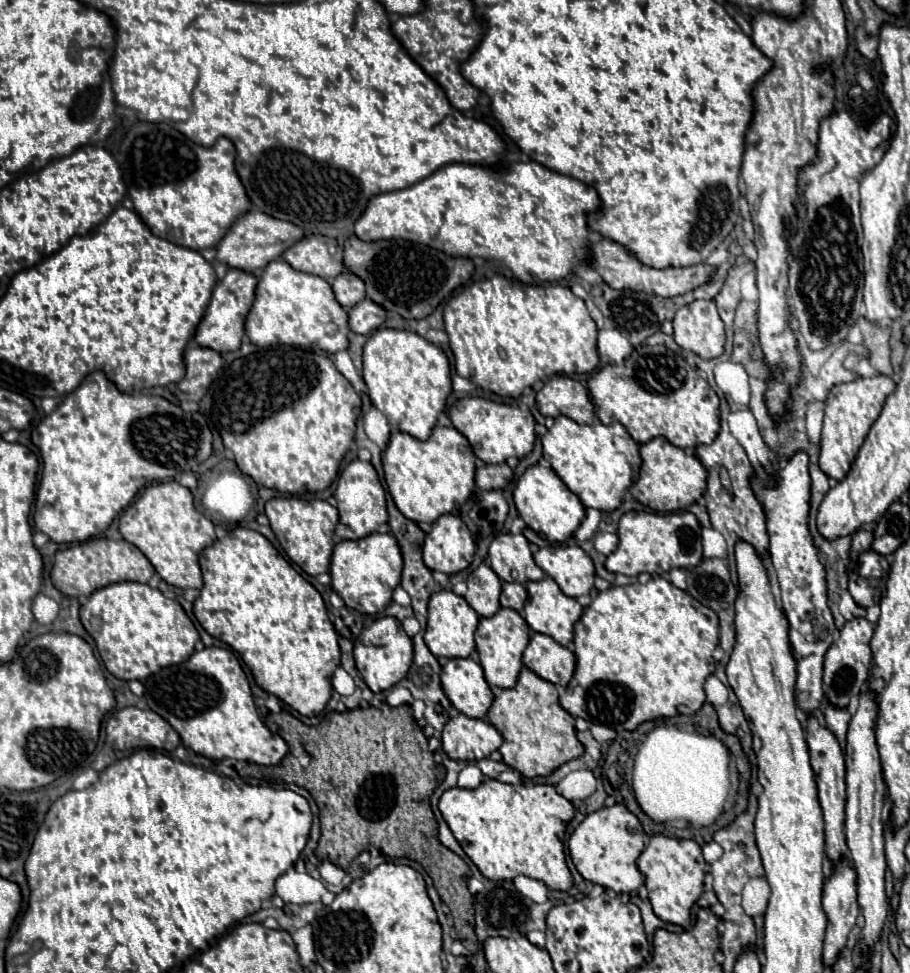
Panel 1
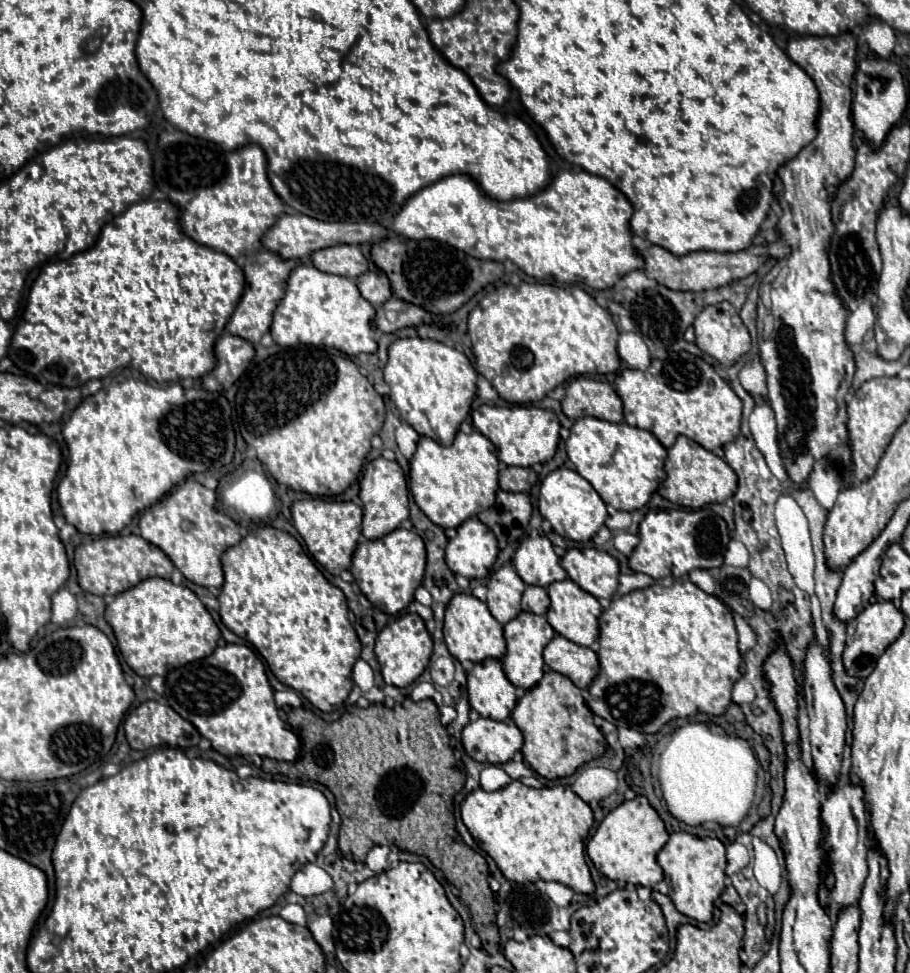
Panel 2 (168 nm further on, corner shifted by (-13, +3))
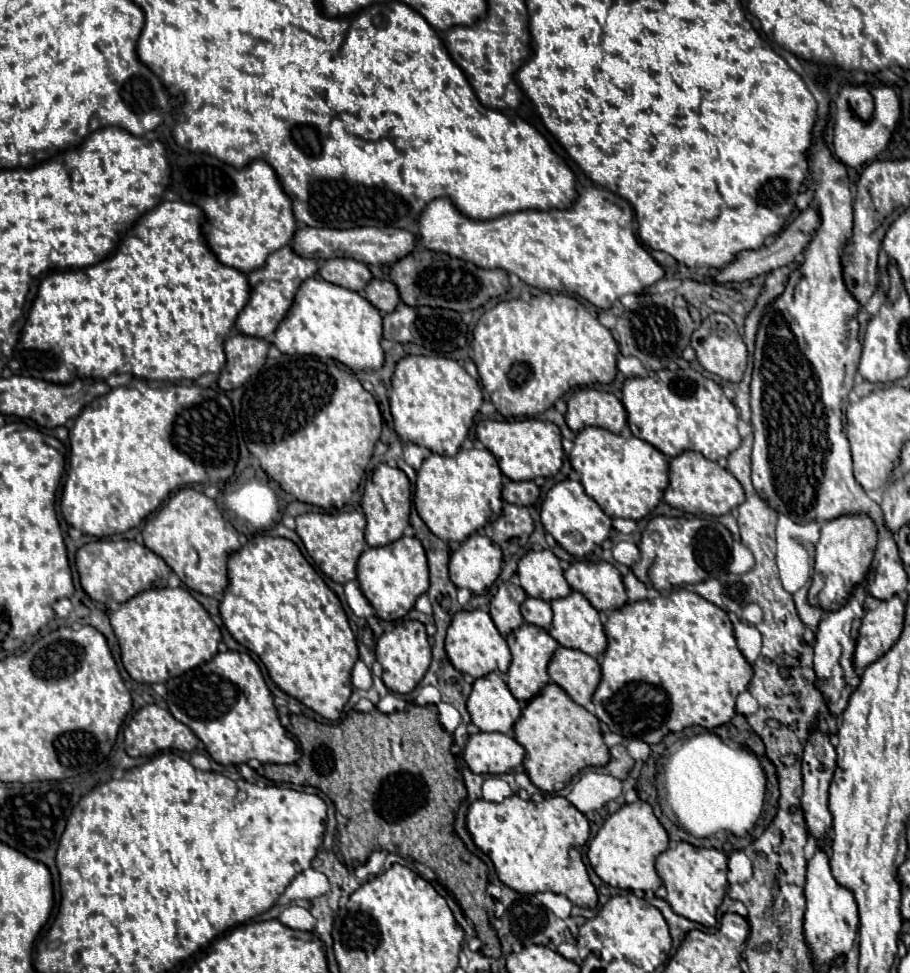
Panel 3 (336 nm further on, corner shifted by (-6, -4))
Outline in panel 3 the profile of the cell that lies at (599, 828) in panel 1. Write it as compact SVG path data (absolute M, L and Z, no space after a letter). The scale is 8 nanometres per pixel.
M636 801L632 805L624 805L604 821L598 835L592 839L588 847L588 861L596 875L612 887L632 891L636 889L656 891L662 885L662 879L656 873L654 861L666 849L668 849L666 829L660 825L652 807L646 801Z

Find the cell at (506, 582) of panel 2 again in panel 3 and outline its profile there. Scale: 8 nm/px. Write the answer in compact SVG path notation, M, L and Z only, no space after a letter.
M516 581L500 583L496 597L490 603L490 615L500 631L502 637L510 635L514 629L518 629L524 623L524 617L520 613L520 605L526 599L526 591Z

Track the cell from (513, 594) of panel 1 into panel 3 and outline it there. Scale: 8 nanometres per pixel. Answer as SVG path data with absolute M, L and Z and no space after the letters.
M528 597L522 603L522 615L524 615L526 623L532 623L532 625L538 625L544 629L550 629L550 625L552 625L552 607L548 601L542 601L542 599Z

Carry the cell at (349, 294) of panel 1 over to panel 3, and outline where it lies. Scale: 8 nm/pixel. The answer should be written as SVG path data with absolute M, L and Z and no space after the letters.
M372 279L366 287L366 299L384 315L392 313L396 309L396 305L400 303L400 295L398 289L392 281L384 281L384 279Z

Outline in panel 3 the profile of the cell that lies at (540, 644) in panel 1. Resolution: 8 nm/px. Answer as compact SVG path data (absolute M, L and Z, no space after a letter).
M566 647L556 649L548 673L550 679L560 685L578 705L588 705L592 701L592 695L602 677L600 665L594 657Z

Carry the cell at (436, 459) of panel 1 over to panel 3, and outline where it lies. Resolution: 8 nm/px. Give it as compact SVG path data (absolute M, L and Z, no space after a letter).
M460 449L456 457L442 457L442 455L430 455L424 465L418 471L416 481L416 497L414 507L422 521L428 525L428 529L440 537L442 541L466 541L474 531L482 529L486 523L494 521L502 513L502 471L498 467L498 461L488 449Z

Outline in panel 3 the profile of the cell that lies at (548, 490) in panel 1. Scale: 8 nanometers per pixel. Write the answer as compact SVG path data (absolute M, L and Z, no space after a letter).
M562 481L554 485L542 501L542 525L544 529L570 553L576 557L588 555L596 545L610 537L612 519L598 507L598 503L586 495L584 487L578 481Z

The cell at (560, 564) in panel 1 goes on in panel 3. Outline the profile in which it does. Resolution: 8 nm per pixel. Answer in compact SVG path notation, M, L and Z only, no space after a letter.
M578 561L564 571L566 581L598 611L616 611L628 603L620 571L606 561Z

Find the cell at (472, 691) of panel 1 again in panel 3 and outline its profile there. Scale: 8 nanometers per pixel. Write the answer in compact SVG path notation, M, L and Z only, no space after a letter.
M490 673L474 681L468 699L468 711L472 723L480 731L510 733L522 709L510 693L504 677L498 673Z

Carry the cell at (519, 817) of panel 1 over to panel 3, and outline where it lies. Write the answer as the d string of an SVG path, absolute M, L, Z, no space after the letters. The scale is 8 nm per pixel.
M518 795L502 803L478 799L468 809L466 825L478 849L492 859L500 881L510 889L518 893L560 893L574 905L588 909L598 905L598 893L582 861L582 847L590 839L590 825L564 797L546 797L540 803L524 801Z

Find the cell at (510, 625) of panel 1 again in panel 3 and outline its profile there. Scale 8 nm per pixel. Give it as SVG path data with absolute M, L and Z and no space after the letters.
M524 623L522 627L518 627L516 631L512 631L508 635L508 647L512 651L512 665L508 669L508 685L510 685L510 691L514 693L514 697L518 697L518 701L526 703L530 701L532 697L536 697L550 681L550 675L548 675L548 663L558 647L558 641L554 637L550 637L550 633L542 627L536 627L536 625L530 625L530 623Z

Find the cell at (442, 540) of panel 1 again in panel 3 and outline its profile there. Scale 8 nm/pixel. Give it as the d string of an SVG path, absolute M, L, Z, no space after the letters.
M482 533L470 535L450 555L450 579L474 595L486 593L502 571L502 551Z

